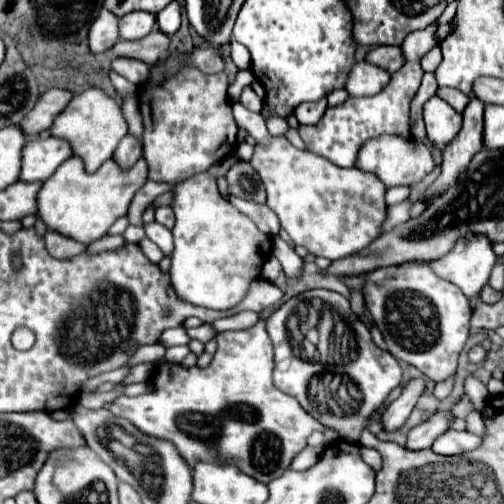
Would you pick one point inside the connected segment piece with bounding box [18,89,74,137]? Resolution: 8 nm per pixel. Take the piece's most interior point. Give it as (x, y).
(39, 119)

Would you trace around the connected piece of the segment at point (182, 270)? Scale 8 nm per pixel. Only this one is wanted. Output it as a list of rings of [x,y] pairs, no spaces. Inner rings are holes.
[[[198,173],[174,189],[174,253],[172,253],[172,267],[170,267],[170,283],[174,293],[192,303],[210,309],[230,309],[246,297],[252,281],[260,275],[260,269],[270,255],[272,237],[262,233],[250,217],[240,213],[230,201],[226,201],[216,187],[216,179],[210,173]]]

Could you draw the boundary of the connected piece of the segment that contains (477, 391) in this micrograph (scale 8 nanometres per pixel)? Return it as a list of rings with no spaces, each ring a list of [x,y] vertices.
[[[470,375],[470,377],[466,377],[464,391],[466,391],[466,395],[472,399],[472,403],[474,403],[476,411],[480,411],[480,409],[482,409],[482,405],[490,399],[490,393],[488,393],[486,385],[484,385],[480,379],[472,377],[472,375]]]

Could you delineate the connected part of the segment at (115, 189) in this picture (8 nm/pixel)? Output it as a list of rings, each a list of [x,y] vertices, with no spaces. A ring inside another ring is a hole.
[[[70,157],[38,191],[38,217],[50,231],[88,245],[106,235],[118,217],[126,215],[134,193],[146,183],[147,177],[148,166],[144,157],[140,157],[130,171],[118,169],[118,165],[108,159],[96,173],[86,173],[82,159]]]

